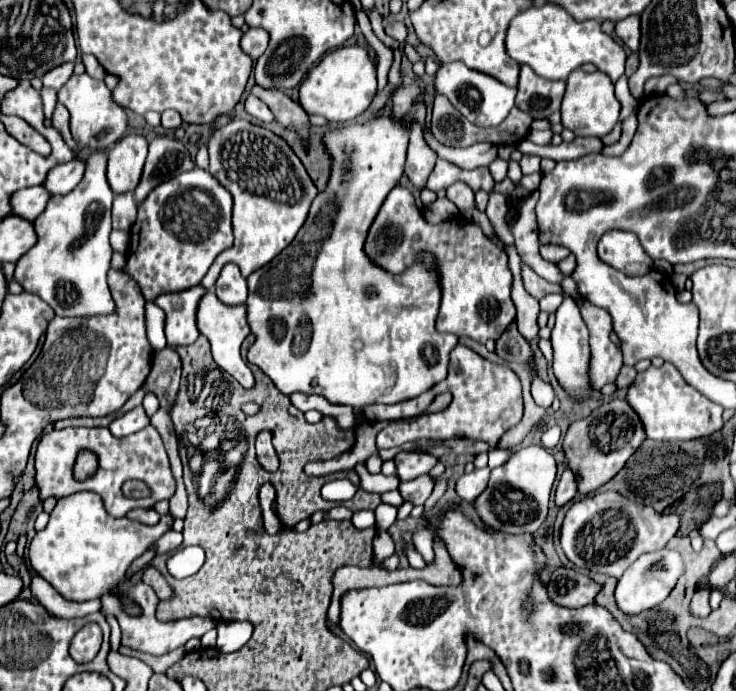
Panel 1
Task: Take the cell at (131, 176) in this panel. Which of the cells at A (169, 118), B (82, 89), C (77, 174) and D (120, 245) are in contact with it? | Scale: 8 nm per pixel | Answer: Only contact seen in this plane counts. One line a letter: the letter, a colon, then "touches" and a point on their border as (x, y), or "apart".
A: apart
B: touches (118, 141)
C: apart
D: apart

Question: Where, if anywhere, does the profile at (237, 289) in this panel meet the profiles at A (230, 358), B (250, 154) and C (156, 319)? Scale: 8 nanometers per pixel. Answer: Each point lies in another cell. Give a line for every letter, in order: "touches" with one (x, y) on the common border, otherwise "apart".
A: touches (226, 303)
B: touches (223, 267)
C: apart

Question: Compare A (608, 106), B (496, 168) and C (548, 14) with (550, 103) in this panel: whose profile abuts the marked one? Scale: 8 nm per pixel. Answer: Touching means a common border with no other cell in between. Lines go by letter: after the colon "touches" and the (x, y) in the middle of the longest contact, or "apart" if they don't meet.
A: touches (563, 95)
B: apart
C: touches (540, 75)

